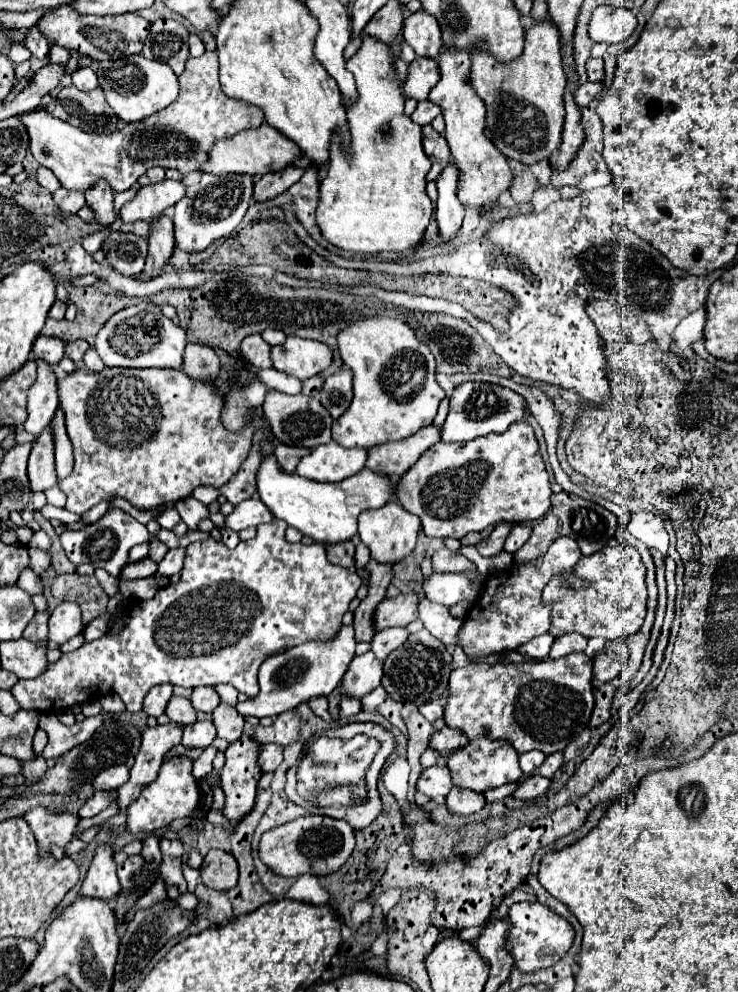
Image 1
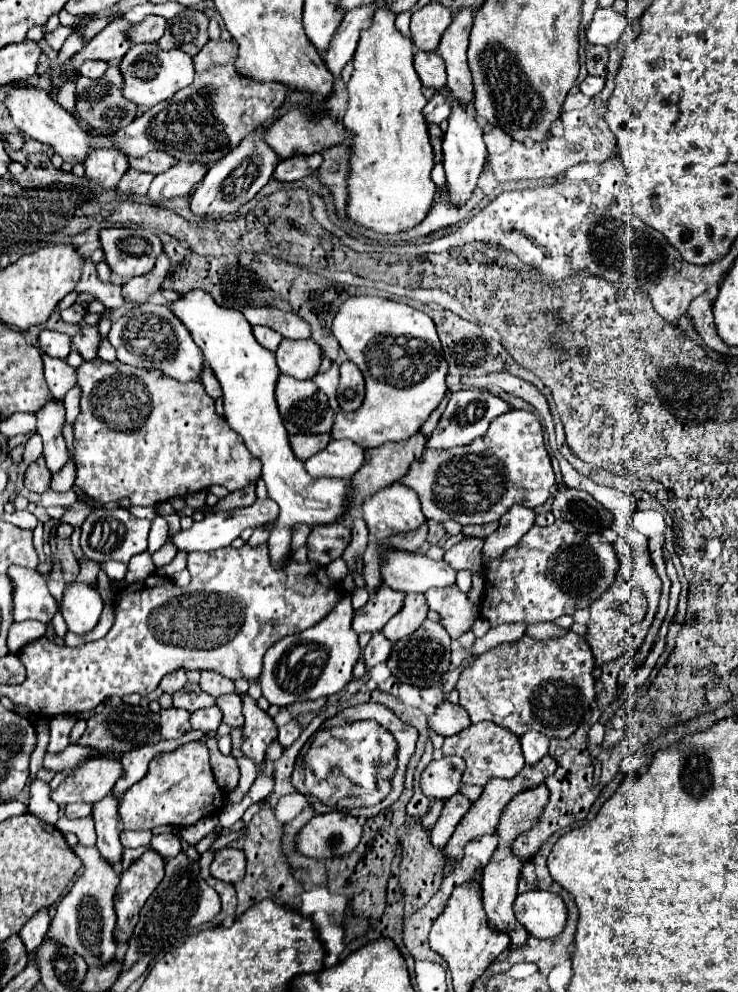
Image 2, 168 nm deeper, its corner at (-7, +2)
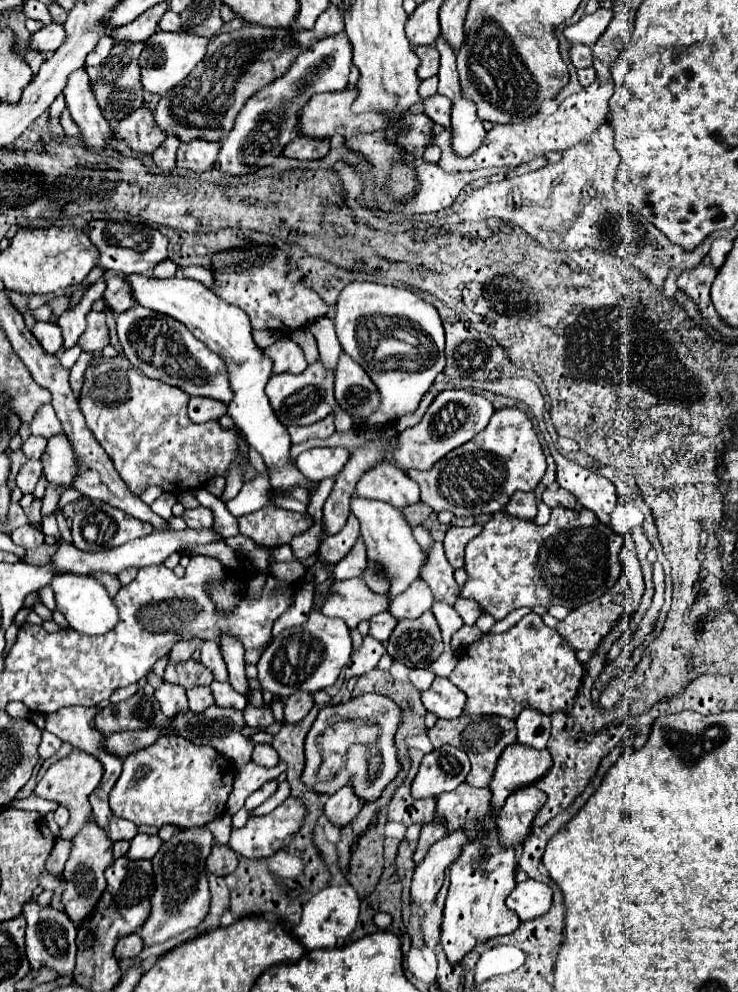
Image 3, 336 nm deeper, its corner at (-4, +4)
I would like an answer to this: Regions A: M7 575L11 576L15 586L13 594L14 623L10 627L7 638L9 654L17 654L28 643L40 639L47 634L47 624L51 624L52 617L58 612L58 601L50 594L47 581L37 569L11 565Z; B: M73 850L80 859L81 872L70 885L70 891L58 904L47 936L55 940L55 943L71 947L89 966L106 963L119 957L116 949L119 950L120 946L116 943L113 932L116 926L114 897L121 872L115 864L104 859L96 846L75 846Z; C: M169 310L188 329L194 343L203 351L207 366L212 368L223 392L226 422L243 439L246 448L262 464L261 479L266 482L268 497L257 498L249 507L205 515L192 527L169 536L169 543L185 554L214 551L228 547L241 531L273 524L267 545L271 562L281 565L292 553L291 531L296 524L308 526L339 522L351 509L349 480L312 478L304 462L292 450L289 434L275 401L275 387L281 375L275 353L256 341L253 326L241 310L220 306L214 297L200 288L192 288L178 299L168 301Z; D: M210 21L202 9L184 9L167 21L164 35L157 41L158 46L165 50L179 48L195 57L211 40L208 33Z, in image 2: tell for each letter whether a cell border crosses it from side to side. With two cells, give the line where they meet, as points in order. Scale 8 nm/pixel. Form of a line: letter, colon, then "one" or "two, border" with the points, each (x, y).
A: two, border (14, 622), (34, 619), (47, 623)
B: one
C: two, border (268, 497), (279, 508), (277, 518), (273, 524)
D: one

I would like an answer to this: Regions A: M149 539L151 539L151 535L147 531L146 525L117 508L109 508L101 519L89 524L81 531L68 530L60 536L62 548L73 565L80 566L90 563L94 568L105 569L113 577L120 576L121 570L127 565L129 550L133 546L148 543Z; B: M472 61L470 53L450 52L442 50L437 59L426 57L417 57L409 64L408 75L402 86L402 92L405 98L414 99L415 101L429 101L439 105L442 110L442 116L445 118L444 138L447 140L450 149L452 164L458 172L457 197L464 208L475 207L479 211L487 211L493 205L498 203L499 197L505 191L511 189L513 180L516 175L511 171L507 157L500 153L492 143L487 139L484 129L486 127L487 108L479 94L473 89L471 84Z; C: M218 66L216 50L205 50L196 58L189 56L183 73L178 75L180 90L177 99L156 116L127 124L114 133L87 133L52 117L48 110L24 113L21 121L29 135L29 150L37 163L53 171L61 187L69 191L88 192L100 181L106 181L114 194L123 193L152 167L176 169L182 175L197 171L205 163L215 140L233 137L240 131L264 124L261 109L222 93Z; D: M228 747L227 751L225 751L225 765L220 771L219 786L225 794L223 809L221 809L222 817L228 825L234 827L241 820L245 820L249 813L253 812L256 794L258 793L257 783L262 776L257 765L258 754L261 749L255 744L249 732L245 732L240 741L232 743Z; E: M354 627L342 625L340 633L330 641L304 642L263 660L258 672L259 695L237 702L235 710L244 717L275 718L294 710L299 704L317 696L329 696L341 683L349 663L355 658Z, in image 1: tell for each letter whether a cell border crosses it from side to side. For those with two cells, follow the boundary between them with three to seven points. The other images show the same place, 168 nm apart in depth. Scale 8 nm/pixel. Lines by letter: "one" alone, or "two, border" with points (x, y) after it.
A: one
B: two, border (437, 59), (440, 77), (430, 89), (428, 97)
C: one
D: one
E: one

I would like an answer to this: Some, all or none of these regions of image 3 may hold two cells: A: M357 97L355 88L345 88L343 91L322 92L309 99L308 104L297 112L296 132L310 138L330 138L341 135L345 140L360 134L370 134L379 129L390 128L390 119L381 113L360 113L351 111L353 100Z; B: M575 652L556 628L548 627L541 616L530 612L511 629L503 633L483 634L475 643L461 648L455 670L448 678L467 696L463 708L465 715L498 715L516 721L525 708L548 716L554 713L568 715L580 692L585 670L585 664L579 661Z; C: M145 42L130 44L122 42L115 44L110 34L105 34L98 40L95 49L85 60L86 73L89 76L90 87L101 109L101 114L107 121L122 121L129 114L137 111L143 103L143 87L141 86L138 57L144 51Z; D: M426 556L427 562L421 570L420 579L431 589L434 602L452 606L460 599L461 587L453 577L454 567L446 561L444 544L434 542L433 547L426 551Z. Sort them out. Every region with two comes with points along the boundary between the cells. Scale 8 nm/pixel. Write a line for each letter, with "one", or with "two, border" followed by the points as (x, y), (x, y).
A: one
B: one
C: two, border (115, 44), (103, 61), (86, 67)
D: one

